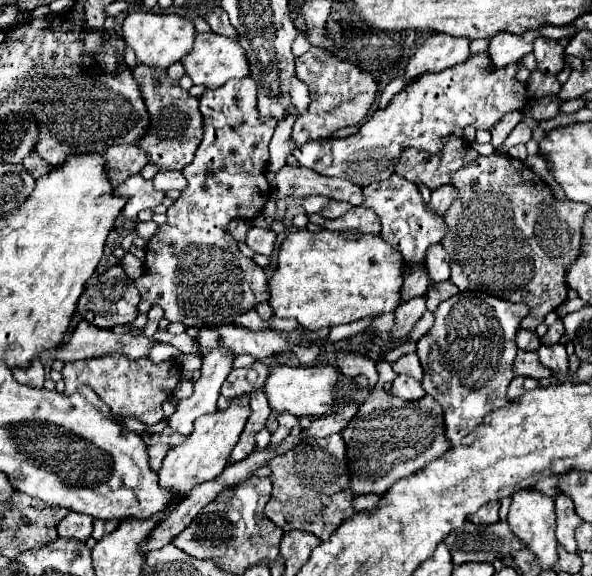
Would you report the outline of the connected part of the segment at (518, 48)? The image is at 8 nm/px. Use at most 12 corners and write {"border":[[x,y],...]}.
{"border":[[500,32],[490,40],[492,66],[530,54],[534,32]]}

